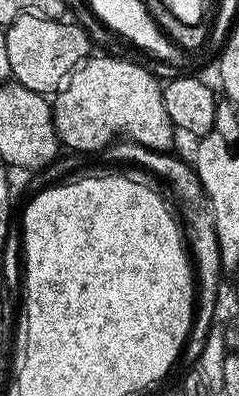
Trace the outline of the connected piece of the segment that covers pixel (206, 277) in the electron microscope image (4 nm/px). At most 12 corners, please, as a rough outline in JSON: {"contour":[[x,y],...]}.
{"contour":[[130,140],[101,156],[170,182],[199,291],[196,343],[209,340],[223,272],[215,220],[194,167]]}

